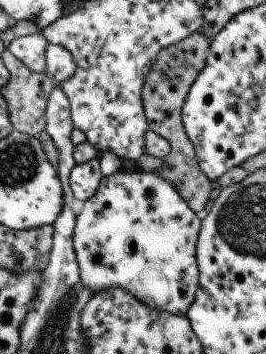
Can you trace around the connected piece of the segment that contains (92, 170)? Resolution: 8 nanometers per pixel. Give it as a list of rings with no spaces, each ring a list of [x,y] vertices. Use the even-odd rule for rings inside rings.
[[[94,157],[88,162],[74,165],[69,174],[69,183],[76,200],[85,202],[94,196],[103,179],[99,157]]]

